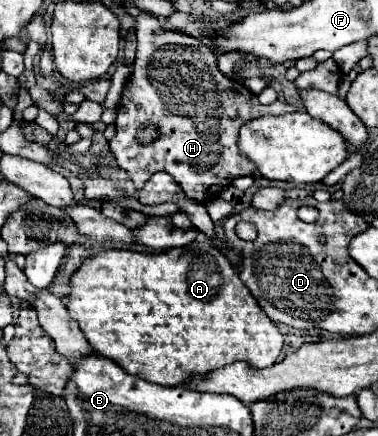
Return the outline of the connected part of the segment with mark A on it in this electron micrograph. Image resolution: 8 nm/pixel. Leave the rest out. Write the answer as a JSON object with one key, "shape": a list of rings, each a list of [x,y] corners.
{"shape":[[[125,248],[99,250],[95,256],[83,260],[69,278],[69,294],[65,296],[67,310],[79,322],[79,328],[97,354],[115,360],[129,374],[147,382],[177,386],[191,374],[215,370],[237,360],[245,360],[255,368],[275,364],[283,348],[283,336],[277,324],[251,298],[251,292],[243,286],[227,256],[223,256],[225,260],[221,264],[213,258],[209,262],[203,258],[187,248],[171,248],[155,254]]]}

